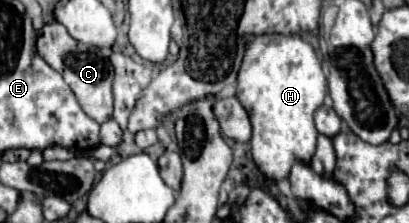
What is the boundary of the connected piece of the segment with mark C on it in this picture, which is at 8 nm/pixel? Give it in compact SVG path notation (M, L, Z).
M60 22L44 24L44 28L38 34L38 54L56 70L62 74L66 84L74 90L82 110L96 120L98 124L112 118L112 78L114 70L112 64L102 56L102 52L94 46L86 46L78 40L74 40L68 30Z

